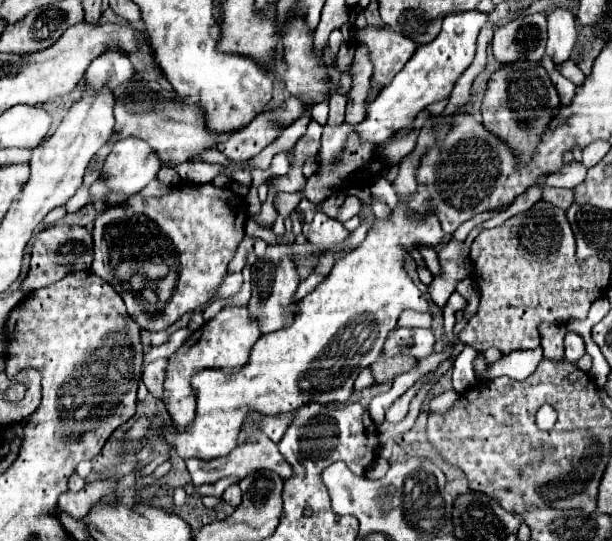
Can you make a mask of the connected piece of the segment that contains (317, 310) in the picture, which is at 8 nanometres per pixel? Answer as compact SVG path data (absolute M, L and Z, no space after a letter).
M430 121L424 125L416 149L400 163L400 173L394 181L400 205L392 211L392 219L376 221L366 241L346 257L338 259L328 277L312 293L298 301L292 325L262 335L254 343L246 365L238 373L224 375L218 369L208 369L194 375L194 421L180 431L174 421L168 419L162 423L160 431L164 441L172 445L182 459L214 459L230 453L238 445L240 425L248 411L280 415L296 411L308 403L346 403L354 391L354 381L360 371L378 361L386 335L396 327L398 315L404 309L428 311L426 297L406 275L402 259L406 249L418 247L418 241L428 247L436 247L444 241L446 233L434 215L424 217L414 213L414 219L408 219L408 207L402 199L416 191L414 175L422 153L434 145L438 135L444 137L444 131L444 125L430 125Z

